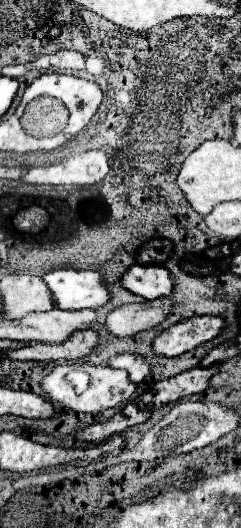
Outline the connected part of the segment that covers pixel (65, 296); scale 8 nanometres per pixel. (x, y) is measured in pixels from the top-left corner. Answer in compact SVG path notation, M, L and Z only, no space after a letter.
M53 270L43 276L55 306L61 310L99 308L109 302L109 292L99 272L93 270Z

